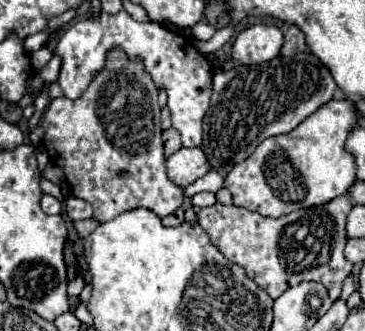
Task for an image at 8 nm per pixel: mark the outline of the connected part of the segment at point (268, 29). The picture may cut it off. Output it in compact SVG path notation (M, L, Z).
M256 24L236 36L232 58L240 64L268 62L280 54L284 32L272 24Z

